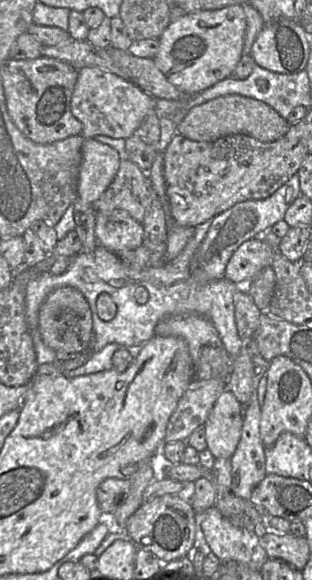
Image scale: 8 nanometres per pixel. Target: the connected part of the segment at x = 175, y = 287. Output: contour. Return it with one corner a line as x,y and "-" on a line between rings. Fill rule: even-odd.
212,219
196,226
193,236
184,250
174,260
166,262
160,267
132,268
123,263
116,254
99,244
92,252
82,251
72,257
67,270
62,274
56,275
51,272
38,274
28,283
25,296
26,321
33,338
37,363
39,365
50,364
56,360
56,351
43,342
38,331
39,311
47,296
62,286
74,287
84,295
91,309
94,333
91,348
82,352
76,359
61,361
62,370
73,370
82,366
95,353
110,343
119,344
122,348
138,349
156,335
155,328
159,321
171,315
198,315
209,319
217,330
227,353
236,358
244,344
238,335
235,323
234,294
238,288
225,278
199,283
190,274
190,262
205,238
211,222
-
85,268
92,269
97,275
95,282
84,281
-
140,287
145,288
148,292
148,300
145,304
139,304
135,299
135,292
-
101,293
109,294
117,307
116,315
110,321
101,319
97,313
96,303

